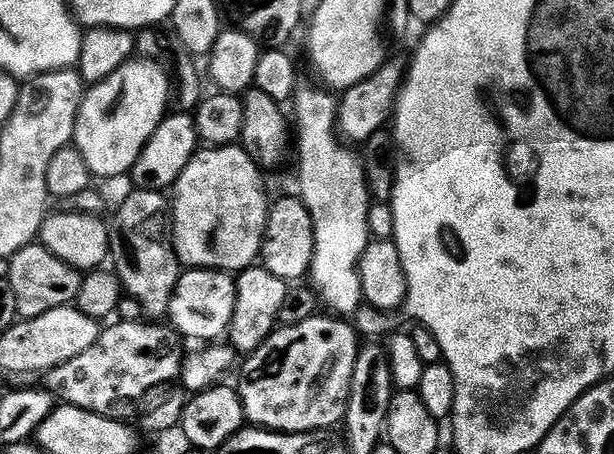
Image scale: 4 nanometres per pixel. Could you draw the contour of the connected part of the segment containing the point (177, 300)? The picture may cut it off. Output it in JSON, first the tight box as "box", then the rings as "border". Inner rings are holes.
{"box":[169,268,237,341],"border":[[[188,268],[180,276],[175,293],[169,306],[170,324],[174,330],[187,337],[196,337],[199,341],[211,341],[228,332],[237,303],[235,290],[236,278],[230,272],[221,269]]]}

